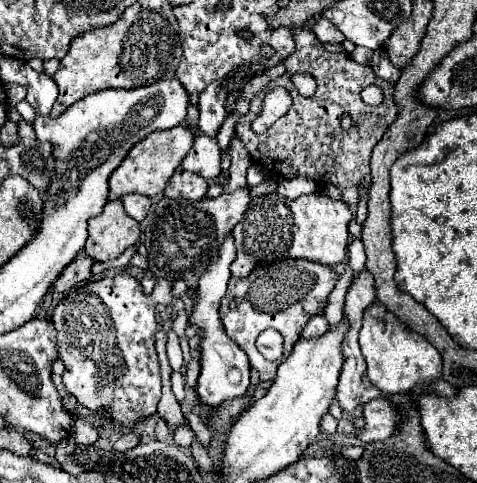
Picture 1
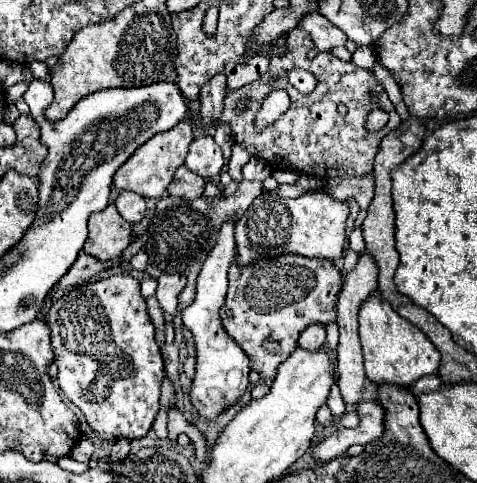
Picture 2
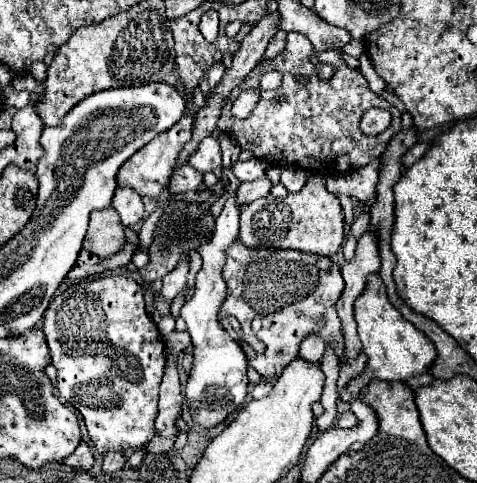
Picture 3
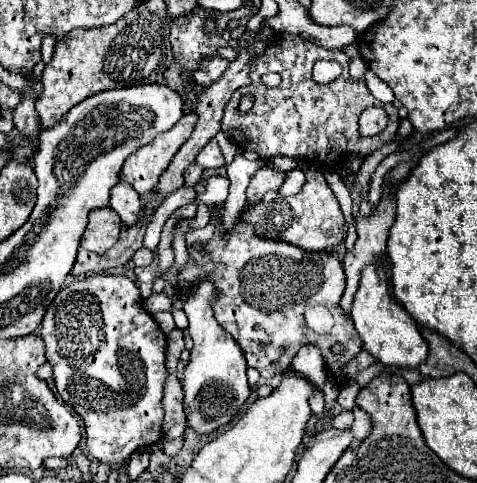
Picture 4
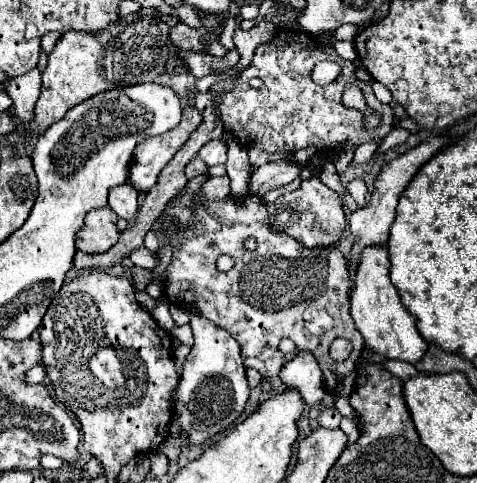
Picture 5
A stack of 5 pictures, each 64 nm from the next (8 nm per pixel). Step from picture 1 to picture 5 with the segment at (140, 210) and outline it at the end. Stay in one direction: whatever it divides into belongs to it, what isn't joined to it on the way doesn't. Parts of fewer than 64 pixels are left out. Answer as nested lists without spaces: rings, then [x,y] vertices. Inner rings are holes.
[[[120,184],[112,188],[108,196],[108,206],[124,220],[132,220],[138,212],[138,190],[130,184]]]

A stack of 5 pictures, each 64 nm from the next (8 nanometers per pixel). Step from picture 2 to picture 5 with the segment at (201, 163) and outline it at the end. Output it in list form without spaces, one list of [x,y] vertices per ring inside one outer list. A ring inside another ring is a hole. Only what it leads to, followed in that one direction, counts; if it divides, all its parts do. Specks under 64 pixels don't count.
[[[210,140],[208,144],[202,146],[202,150],[198,152],[198,156],[200,156],[208,166],[224,164],[224,162],[226,162],[226,144],[224,144],[222,140]]]

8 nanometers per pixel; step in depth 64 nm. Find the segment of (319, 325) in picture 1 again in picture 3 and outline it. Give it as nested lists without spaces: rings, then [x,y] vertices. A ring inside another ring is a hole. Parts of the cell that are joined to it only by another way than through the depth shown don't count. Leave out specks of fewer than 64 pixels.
[[[314,334],[314,336],[308,336],[302,344],[300,344],[300,356],[304,356],[306,360],[312,360],[312,362],[322,362],[322,356],[324,356],[324,340]]]

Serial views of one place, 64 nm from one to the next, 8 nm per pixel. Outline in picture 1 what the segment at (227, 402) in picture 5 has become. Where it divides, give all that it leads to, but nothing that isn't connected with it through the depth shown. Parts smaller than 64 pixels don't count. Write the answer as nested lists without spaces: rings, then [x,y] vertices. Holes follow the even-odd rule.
[[[230,236],[230,240],[226,240],[224,246],[220,248],[218,262],[212,264],[202,274],[202,278],[198,280],[198,302],[196,302],[194,314],[190,318],[190,324],[202,328],[200,330],[200,334],[202,334],[200,366],[202,366],[202,370],[200,370],[196,392],[200,394],[200,400],[204,404],[208,404],[210,408],[214,408],[220,402],[226,402],[230,398],[238,398],[238,396],[246,394],[246,390],[250,386],[250,364],[248,364],[248,358],[240,350],[240,346],[226,336],[224,326],[222,326],[220,316],[218,316],[218,306],[220,306],[222,296],[226,294],[226,284],[230,280],[230,264],[232,264],[234,256],[236,256],[236,250],[234,250],[234,240]]]

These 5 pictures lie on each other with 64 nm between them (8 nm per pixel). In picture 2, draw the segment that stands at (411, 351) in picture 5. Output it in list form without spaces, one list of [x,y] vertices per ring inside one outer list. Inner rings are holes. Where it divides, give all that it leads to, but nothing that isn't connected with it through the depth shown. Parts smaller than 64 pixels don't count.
[[[380,292],[370,296],[358,314],[360,342],[364,350],[364,368],[368,380],[376,384],[396,384],[408,388],[428,374],[436,374],[440,366],[440,352],[434,344],[408,320],[400,318],[392,306],[380,298]]]

